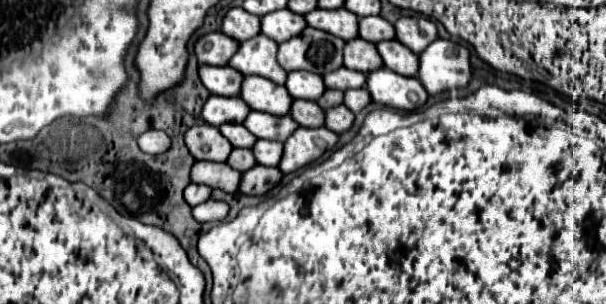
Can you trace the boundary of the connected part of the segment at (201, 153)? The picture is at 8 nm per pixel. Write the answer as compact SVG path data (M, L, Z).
M199 124L191 126L185 132L185 144L195 160L211 160L211 162L225 162L233 146L221 136L215 126Z

